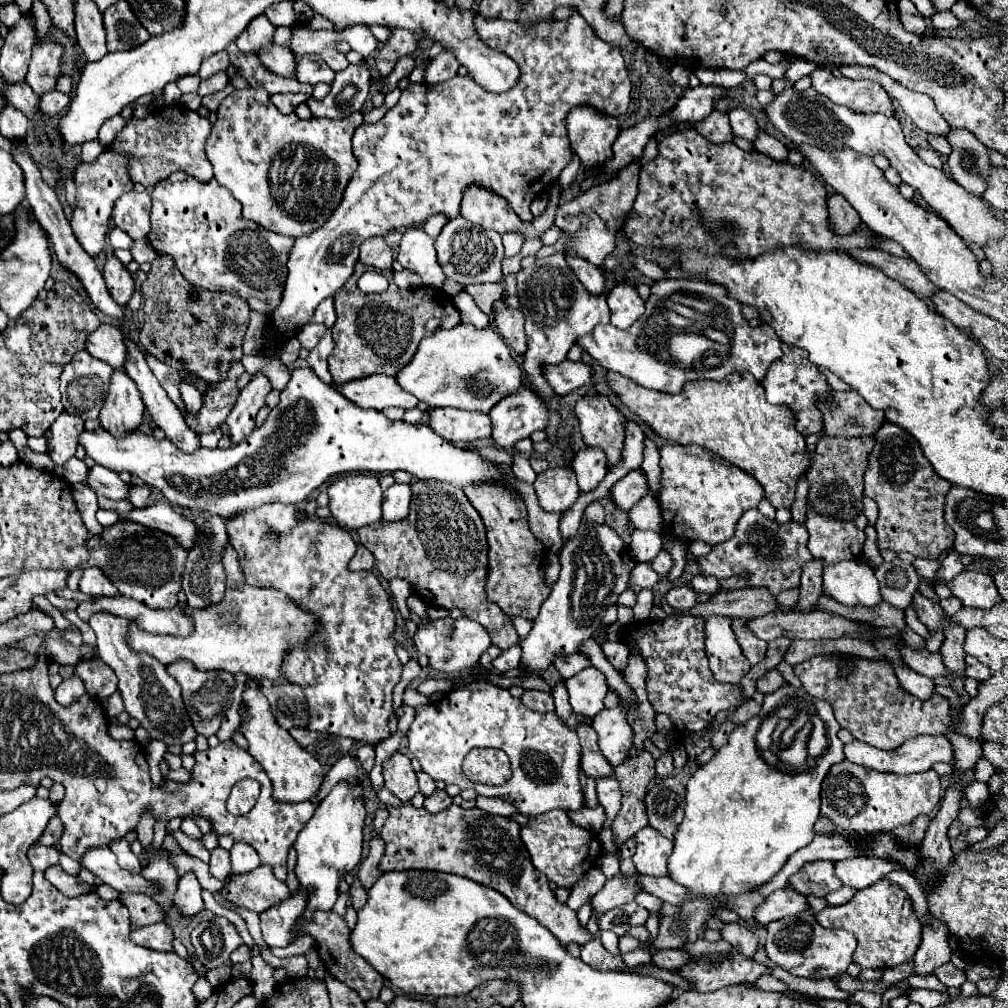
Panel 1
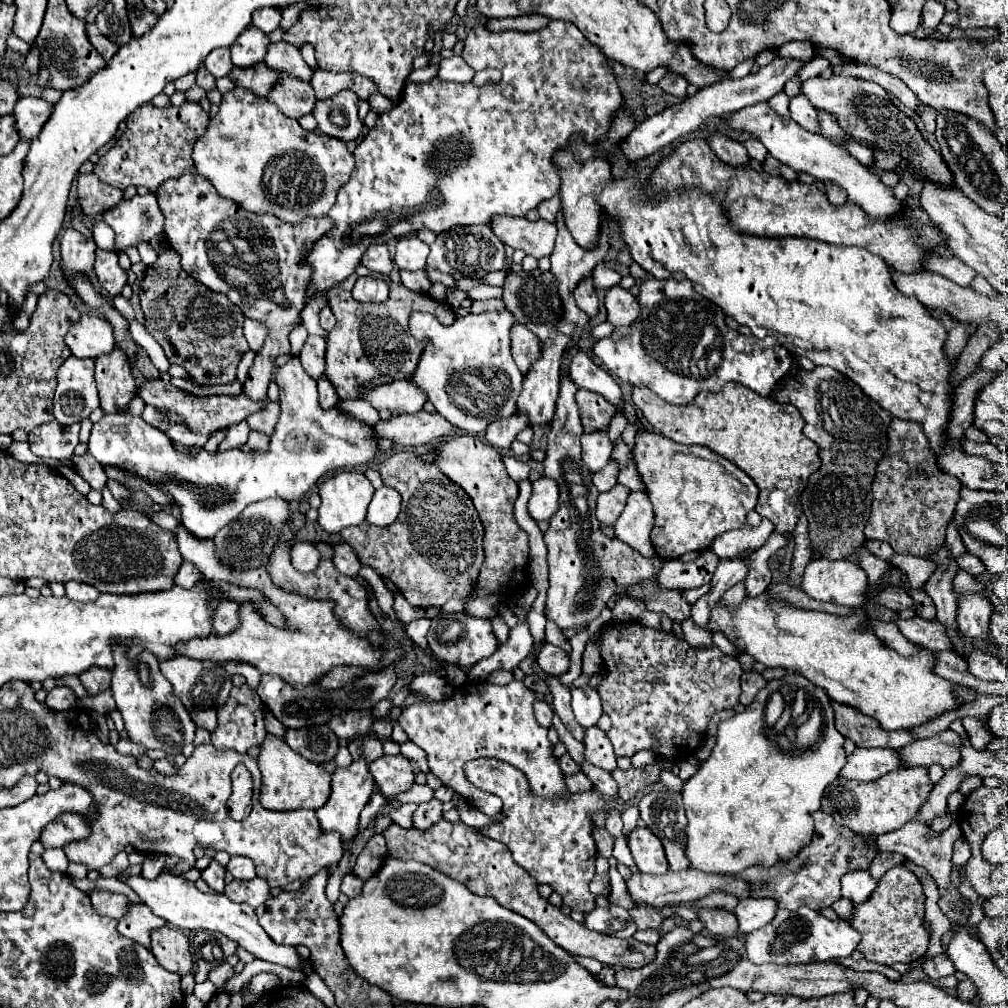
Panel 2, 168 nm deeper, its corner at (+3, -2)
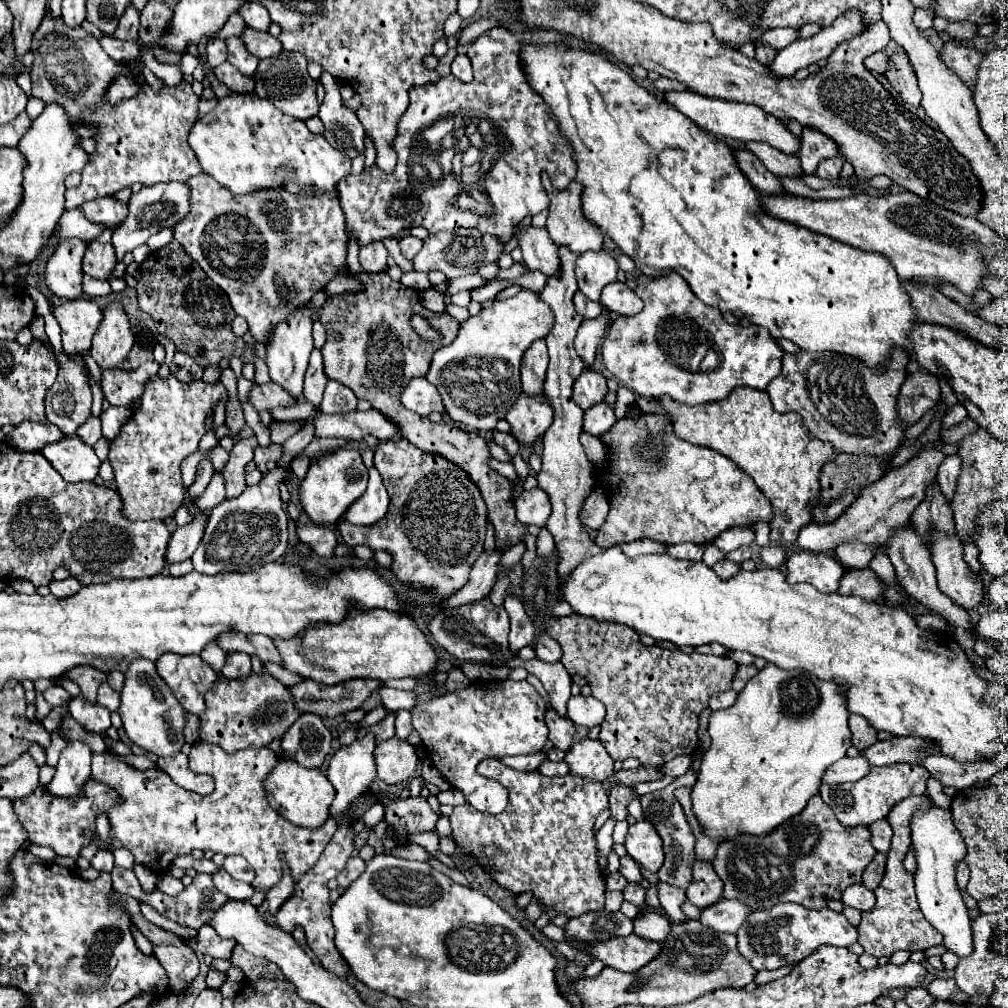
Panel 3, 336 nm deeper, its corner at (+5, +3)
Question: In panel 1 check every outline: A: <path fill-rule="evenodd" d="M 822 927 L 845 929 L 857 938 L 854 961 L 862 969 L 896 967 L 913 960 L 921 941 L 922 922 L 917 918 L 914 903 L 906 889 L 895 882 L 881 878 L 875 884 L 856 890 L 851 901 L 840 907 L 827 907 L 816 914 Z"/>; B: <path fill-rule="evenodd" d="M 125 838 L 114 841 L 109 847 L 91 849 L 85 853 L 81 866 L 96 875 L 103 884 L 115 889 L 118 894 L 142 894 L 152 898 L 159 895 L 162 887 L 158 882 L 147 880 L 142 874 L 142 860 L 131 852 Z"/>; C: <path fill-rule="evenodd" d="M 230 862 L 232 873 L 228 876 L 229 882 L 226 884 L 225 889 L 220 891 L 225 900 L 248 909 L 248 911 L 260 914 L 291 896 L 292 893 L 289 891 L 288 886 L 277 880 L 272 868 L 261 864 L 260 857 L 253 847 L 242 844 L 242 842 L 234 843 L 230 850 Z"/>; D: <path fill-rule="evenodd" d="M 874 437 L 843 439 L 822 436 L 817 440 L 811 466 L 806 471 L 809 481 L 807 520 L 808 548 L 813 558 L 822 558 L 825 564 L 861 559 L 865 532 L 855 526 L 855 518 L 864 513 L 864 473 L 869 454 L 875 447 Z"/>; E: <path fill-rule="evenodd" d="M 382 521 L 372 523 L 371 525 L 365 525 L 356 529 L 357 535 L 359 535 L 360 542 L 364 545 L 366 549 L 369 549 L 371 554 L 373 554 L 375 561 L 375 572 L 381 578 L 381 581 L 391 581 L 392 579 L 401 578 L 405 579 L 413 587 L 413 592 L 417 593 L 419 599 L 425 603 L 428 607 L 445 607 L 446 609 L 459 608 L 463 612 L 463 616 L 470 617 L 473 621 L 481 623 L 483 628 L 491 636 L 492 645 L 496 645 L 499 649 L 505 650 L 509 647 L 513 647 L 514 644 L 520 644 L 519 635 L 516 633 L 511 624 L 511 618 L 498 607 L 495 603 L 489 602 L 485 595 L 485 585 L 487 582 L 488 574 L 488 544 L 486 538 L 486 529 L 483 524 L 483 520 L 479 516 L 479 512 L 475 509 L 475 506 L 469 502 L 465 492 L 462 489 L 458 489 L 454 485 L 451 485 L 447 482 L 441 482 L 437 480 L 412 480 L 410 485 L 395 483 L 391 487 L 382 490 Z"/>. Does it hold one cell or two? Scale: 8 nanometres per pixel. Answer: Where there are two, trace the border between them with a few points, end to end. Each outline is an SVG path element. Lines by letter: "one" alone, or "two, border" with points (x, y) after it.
A: one
B: two, border (110, 848), (116, 862), (122, 868), (135, 873), (141, 872)
C: two, border (262, 864), (251, 871), (232, 872)
D: two, border (809, 510), (829, 516), (832, 519), (853, 522)
E: two, border (410, 485), (411, 495), (408, 513), (400, 520), (382, 520)

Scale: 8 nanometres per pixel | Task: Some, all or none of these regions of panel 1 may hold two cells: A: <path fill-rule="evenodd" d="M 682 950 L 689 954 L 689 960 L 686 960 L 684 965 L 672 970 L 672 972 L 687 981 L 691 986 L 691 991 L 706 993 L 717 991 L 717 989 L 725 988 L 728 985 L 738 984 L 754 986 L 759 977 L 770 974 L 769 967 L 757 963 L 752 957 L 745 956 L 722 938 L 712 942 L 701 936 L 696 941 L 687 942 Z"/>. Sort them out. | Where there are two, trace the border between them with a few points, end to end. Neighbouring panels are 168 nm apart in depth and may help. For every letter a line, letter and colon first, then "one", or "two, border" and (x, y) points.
A: one

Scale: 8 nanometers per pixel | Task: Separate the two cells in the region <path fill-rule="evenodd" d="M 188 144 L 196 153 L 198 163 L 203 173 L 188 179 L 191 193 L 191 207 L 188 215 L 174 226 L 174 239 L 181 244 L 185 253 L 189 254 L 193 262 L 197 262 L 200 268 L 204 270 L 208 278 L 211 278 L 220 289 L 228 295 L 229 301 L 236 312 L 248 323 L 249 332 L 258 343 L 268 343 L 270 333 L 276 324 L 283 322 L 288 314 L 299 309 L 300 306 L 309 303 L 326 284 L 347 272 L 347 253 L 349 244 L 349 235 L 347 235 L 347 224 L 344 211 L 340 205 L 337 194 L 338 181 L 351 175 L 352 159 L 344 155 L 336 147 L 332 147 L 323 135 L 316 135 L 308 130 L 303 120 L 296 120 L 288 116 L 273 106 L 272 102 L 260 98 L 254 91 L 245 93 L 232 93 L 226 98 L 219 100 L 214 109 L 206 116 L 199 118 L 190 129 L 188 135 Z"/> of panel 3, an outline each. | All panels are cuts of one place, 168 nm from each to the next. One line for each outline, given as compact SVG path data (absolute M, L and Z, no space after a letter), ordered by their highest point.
M254 91L249 94L232 93L220 99L211 112L194 123L187 140L196 153L203 173L212 176L221 186L236 195L275 188L288 189L292 194L311 191L328 193L337 189L339 180L351 175L352 159L348 155L332 147L323 135L310 132L305 121L280 112L272 102L260 98Z
M200 173L187 181L191 193L188 215L174 226L174 239L181 244L193 262L197 262L208 278L228 295L236 312L248 323L249 332L258 343L268 343L276 324L288 314L309 303L326 284L347 272L349 235L344 211L337 189L328 193L311 191L292 194L285 188L254 190L236 195L221 186L206 173Z

